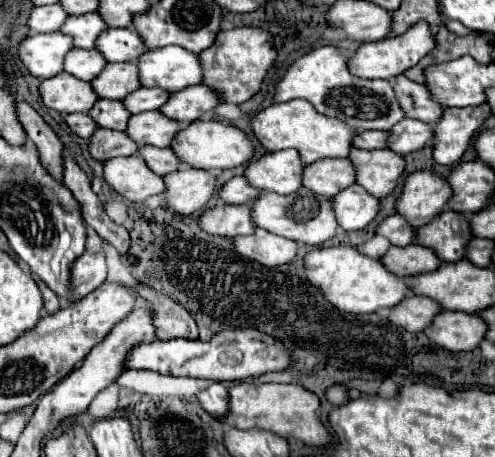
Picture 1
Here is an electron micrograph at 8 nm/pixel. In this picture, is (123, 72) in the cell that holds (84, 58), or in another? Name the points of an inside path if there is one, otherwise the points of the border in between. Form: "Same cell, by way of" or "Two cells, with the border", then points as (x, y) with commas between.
Two cells, with the border (91, 82), (91, 80), (96, 79), (96, 77), (100, 75), (100, 73), (102, 73), (103, 68), (106, 68), (107, 62)

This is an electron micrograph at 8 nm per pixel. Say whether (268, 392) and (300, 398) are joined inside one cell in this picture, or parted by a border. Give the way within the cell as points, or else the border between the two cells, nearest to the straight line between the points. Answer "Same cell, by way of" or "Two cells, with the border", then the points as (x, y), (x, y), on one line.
Same cell, by way of (284, 401)

